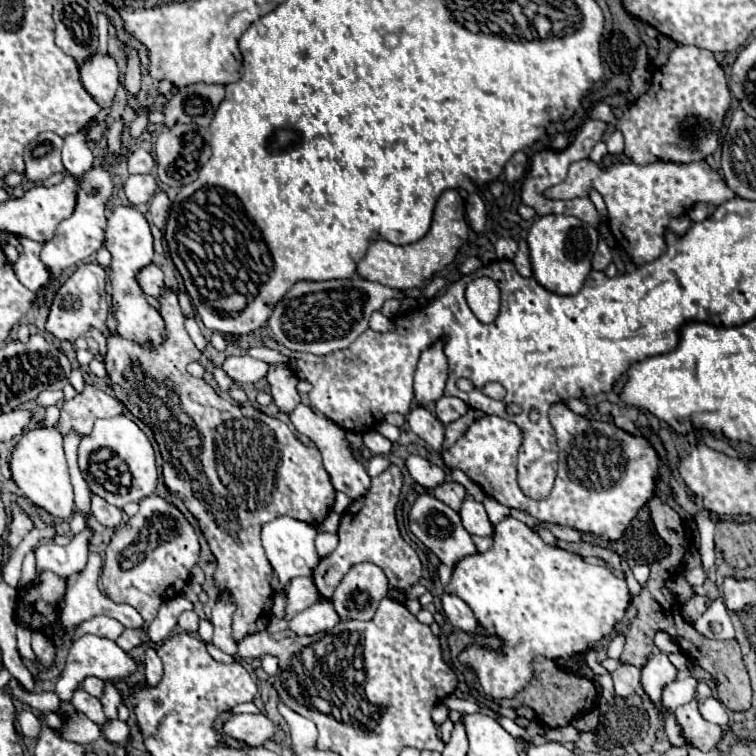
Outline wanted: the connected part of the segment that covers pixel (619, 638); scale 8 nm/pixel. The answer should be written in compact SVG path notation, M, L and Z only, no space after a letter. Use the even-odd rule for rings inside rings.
M617 634L609 646L607 646L607 658L613 658L613 660L619 660L621 652L623 652L623 644L625 644L625 636L623 634Z

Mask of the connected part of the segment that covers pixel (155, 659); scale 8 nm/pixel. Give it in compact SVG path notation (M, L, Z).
M147 650L147 658L145 658L145 680L149 688L155 688L159 684L163 676L163 666L159 656L155 654L155 650Z

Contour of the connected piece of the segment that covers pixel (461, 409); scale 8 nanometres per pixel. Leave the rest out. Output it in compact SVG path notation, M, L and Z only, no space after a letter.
M443 396L443 398L437 400L437 418L443 424L449 424L449 422L459 420L467 410L469 410L469 406L463 400L459 400L459 398Z

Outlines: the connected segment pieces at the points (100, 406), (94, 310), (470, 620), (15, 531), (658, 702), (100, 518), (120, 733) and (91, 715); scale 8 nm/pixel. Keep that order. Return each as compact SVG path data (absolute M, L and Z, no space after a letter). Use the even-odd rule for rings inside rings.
M85 386L83 394L77 394L73 400L63 404L57 430L63 436L69 430L77 430L81 436L87 436L97 418L111 418L119 414L123 414L123 404L117 398L95 386Z
M81 264L57 290L53 304L49 308L45 330L59 340L71 340L71 342L75 342L77 336L89 332L91 326L103 330L103 334L107 336L105 328L107 314L109 306L105 300L105 270L99 264Z
M445 592L441 596L441 608L443 608L447 620L453 626L457 626L457 628L461 628L465 632L475 632L475 634L483 632L481 626L475 622L475 616L471 614L471 608L459 596Z
M13 506L13 522L9 526L9 546L15 548L31 528L33 528L31 518L19 506Z
M657 652L649 658L649 662L643 666L643 676L641 676L641 686L653 706L659 710L659 714L665 712L663 708L663 688L671 684L677 678L677 668L669 662L667 654Z
M93 496L91 498L91 518L95 518L105 528L115 528L123 520L123 510L103 502L103 498Z
M119 718L107 720L103 724L103 736L109 744L127 744L131 740L131 726Z
M79 688L79 690L75 692L71 704L75 706L77 712L83 712L83 714L85 714L89 720L93 720L95 724L103 724L103 722L107 720L105 714L103 714L103 710L101 710L101 702L99 702L95 696L87 694L83 688Z

